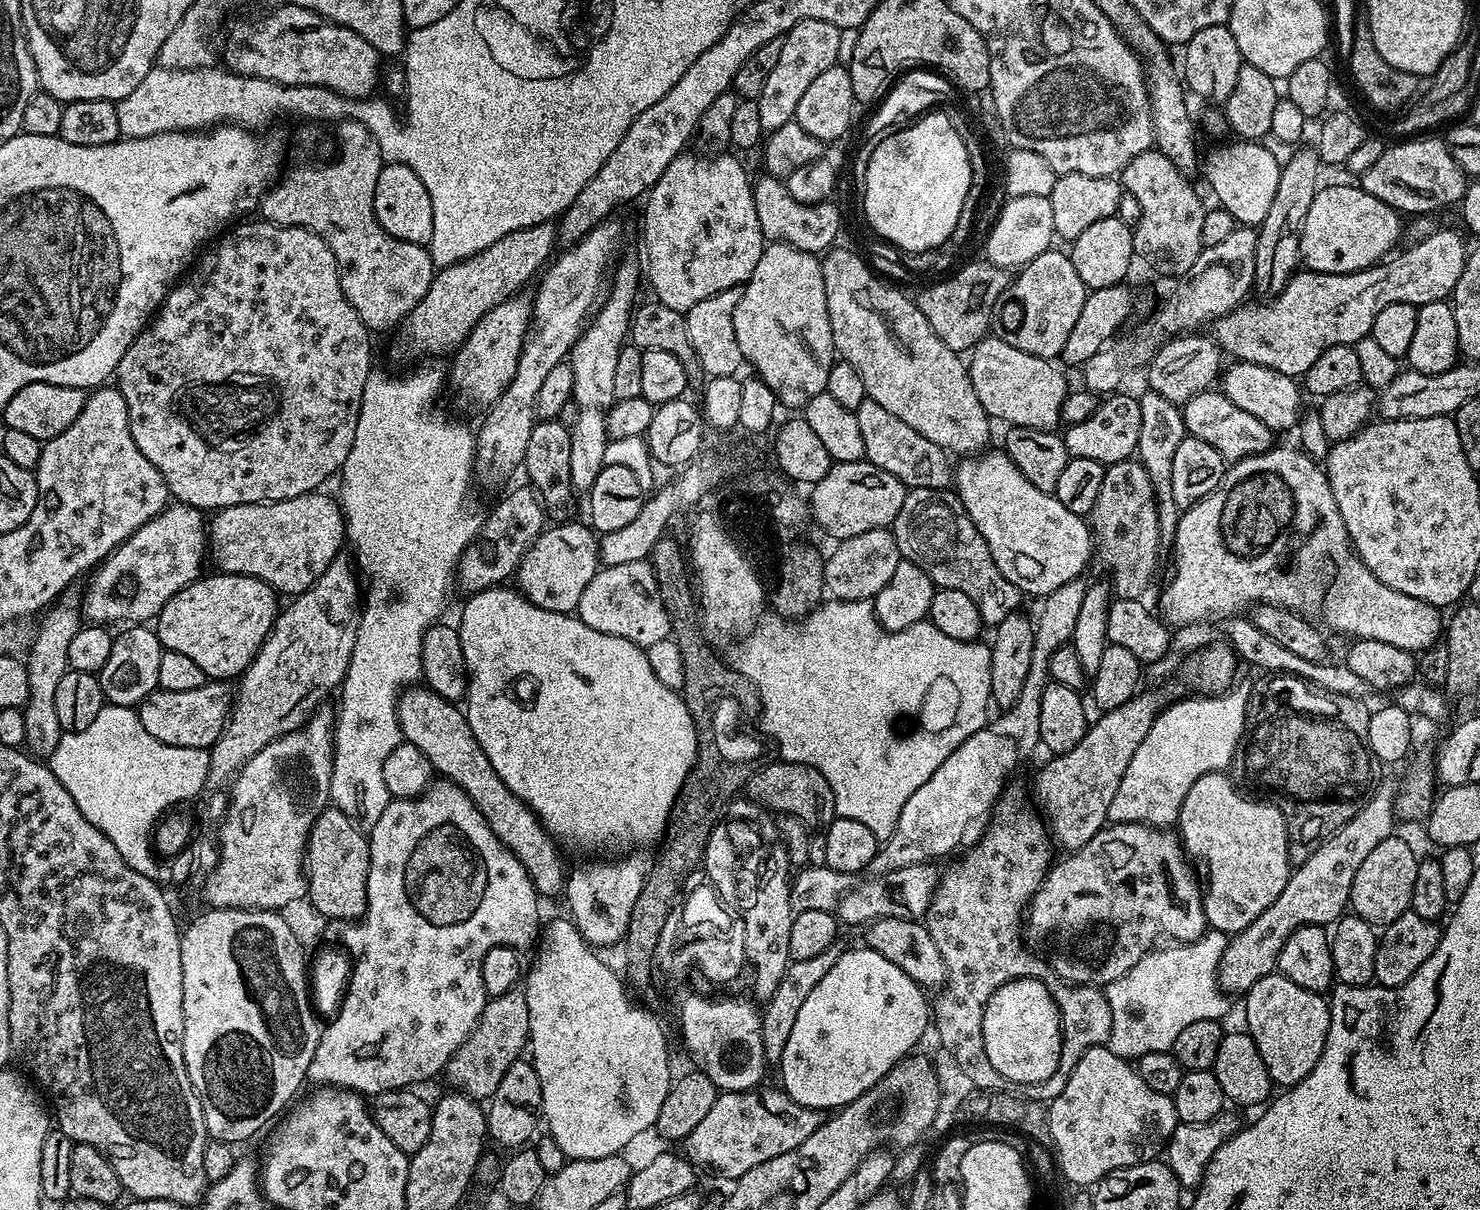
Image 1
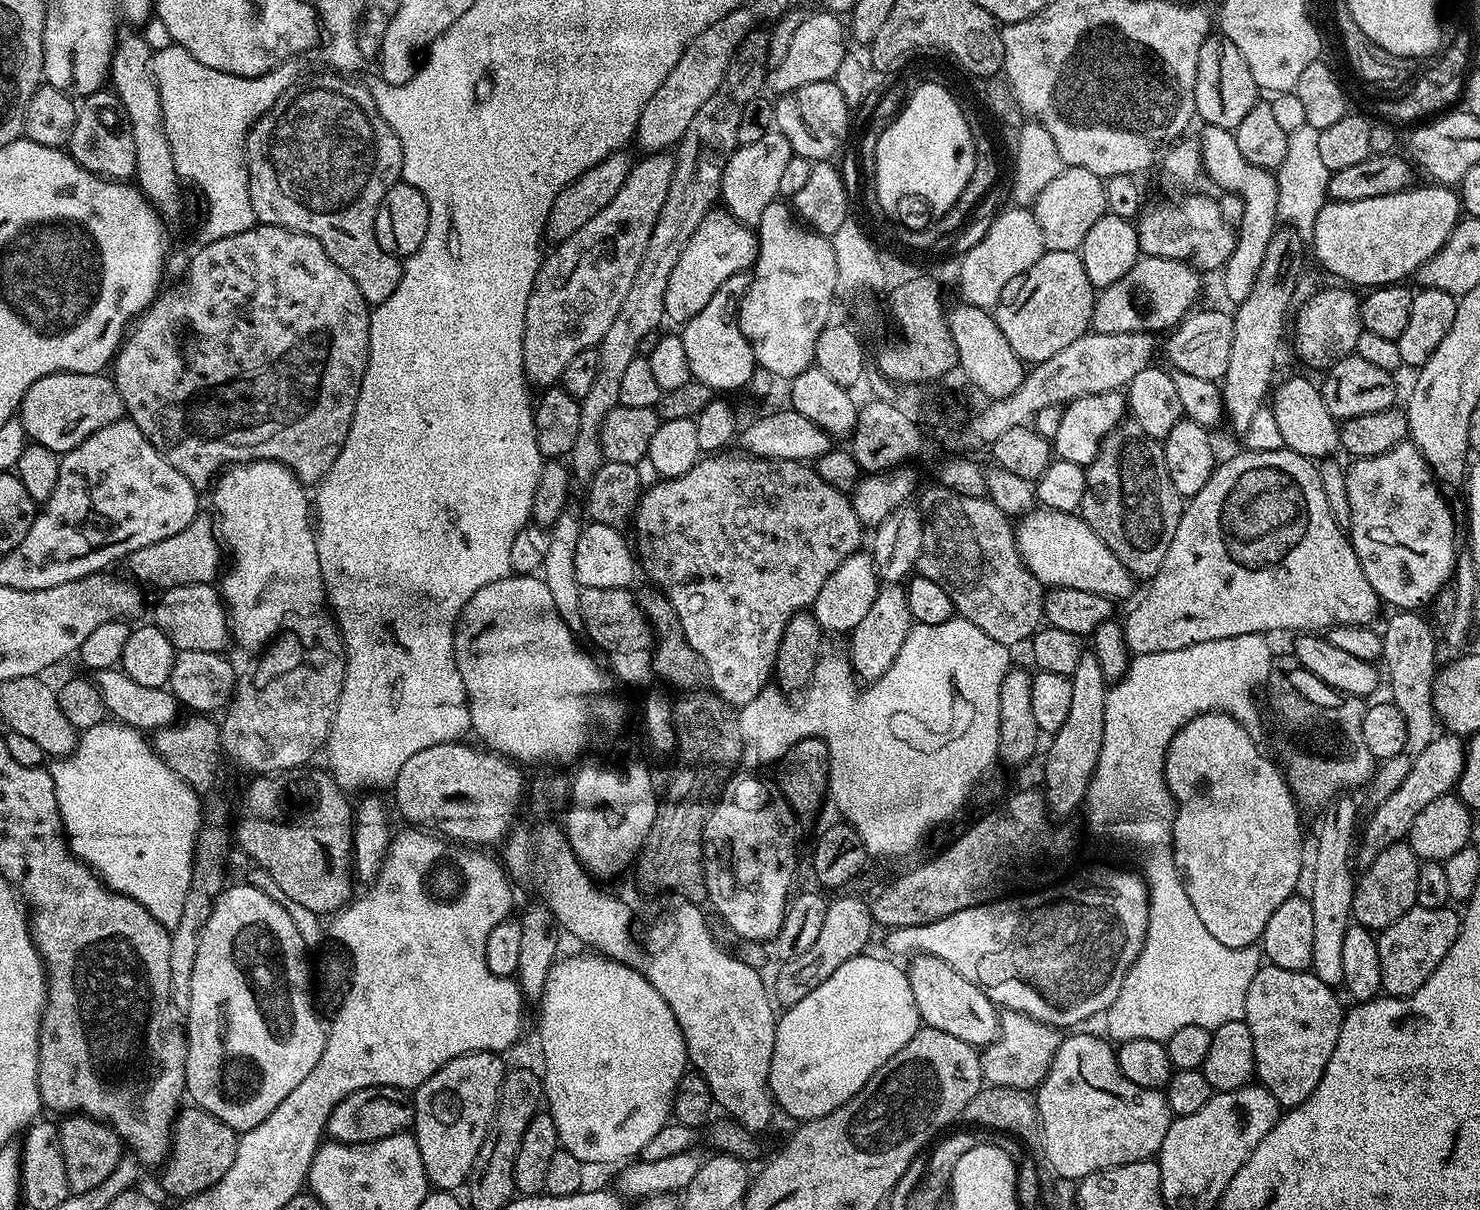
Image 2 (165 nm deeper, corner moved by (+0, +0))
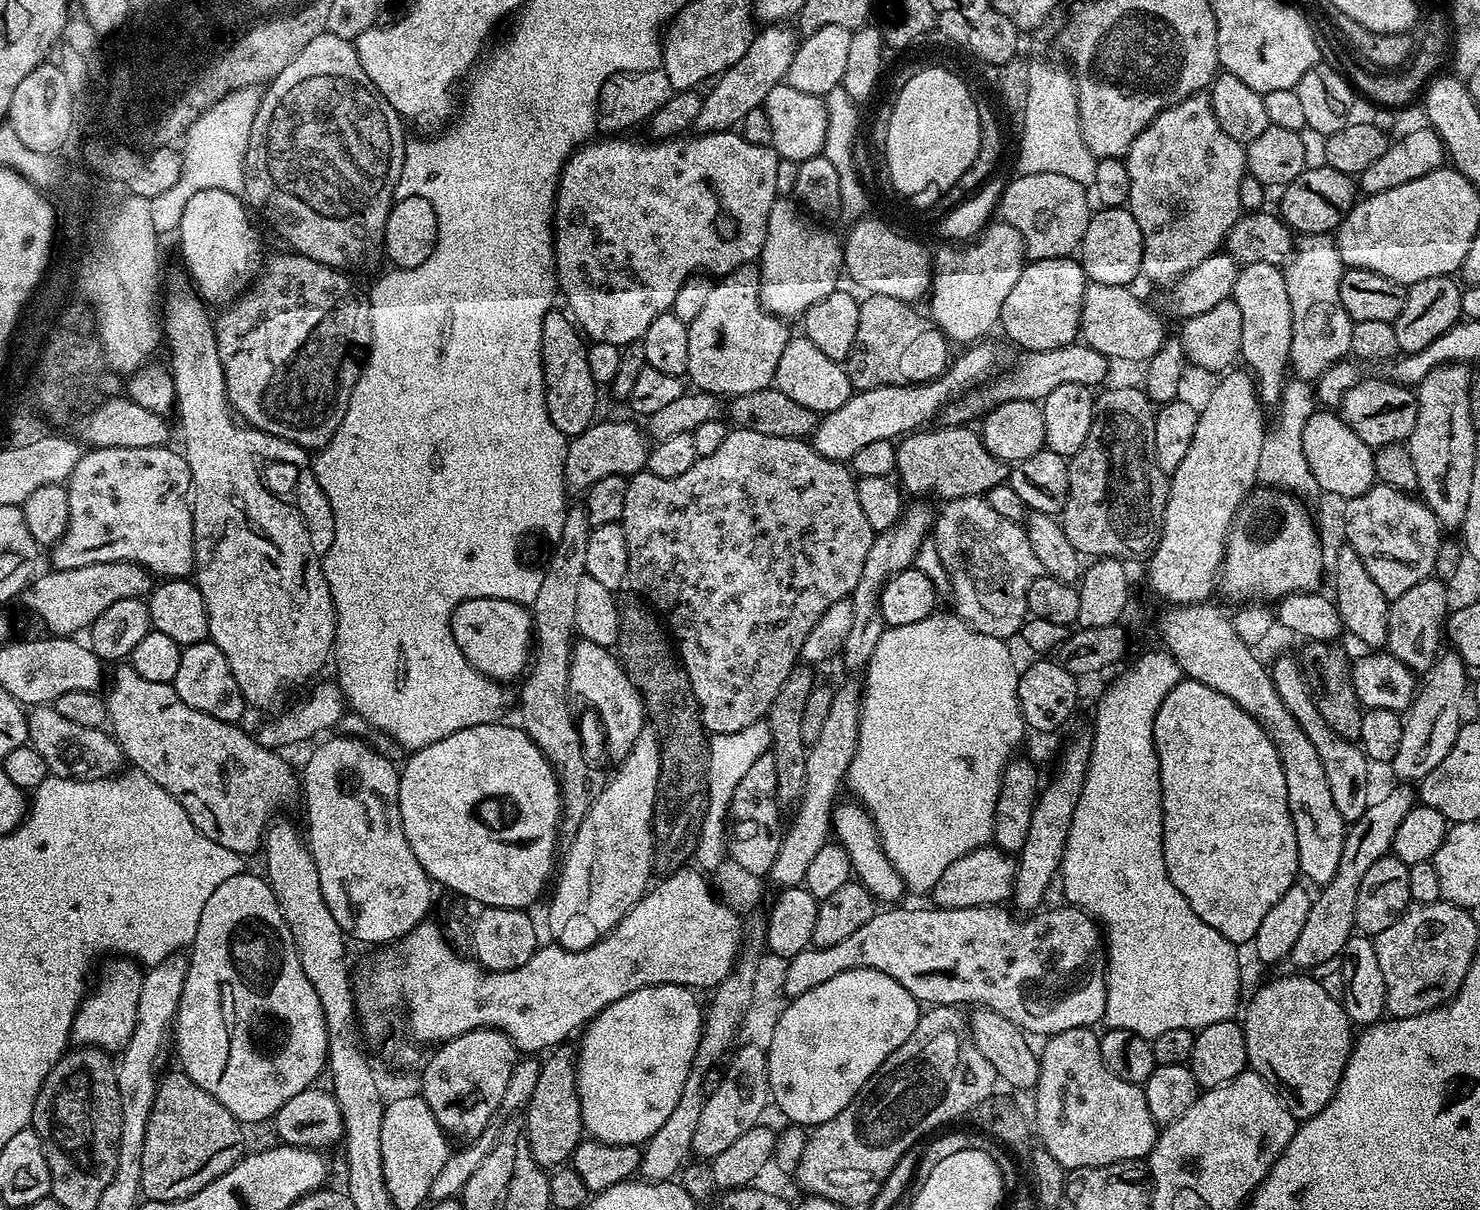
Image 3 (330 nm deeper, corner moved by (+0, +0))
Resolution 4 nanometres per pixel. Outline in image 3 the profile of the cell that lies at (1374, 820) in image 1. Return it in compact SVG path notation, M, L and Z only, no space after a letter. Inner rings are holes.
M1429 578L1410 586L1406 594L1388 605L1388 643L1386 650L1398 662L1402 662L1417 674L1423 674L1432 667L1432 663L1442 651L1442 637L1446 632L1446 621L1450 611L1446 602L1446 583Z

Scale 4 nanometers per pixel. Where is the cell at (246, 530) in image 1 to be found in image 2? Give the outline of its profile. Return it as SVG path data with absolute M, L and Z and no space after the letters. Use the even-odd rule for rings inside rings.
M198 514L186 530L178 530L178 534L154 542L154 546L142 546L142 550L131 552L126 558L127 575L141 586L153 584L156 590L187 584L212 584L222 572L222 544L213 517L208 516Z

